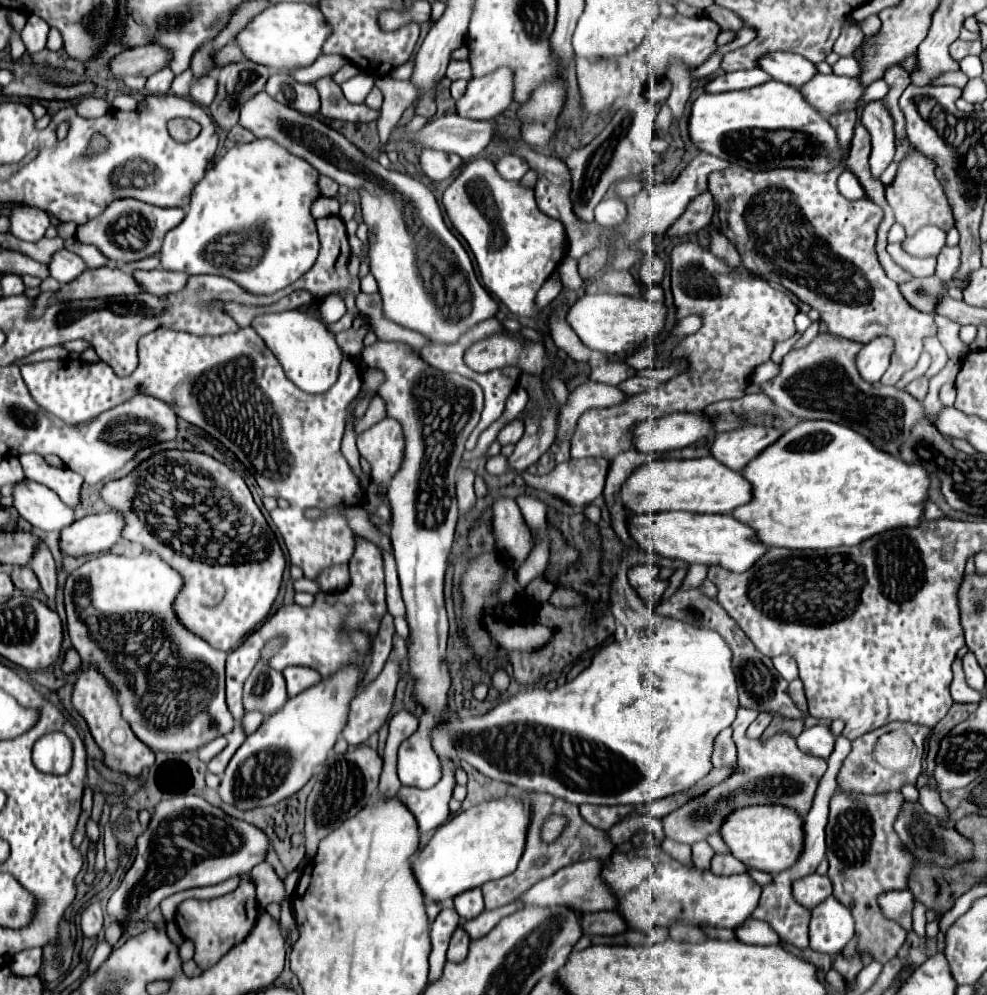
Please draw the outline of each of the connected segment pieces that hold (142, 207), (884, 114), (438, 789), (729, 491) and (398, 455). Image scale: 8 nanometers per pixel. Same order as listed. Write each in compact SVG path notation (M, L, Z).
M115 199L99 217L83 223L75 231L75 239L79 243L95 245L109 261L113 261L117 267L125 267L127 263L151 257L161 251L163 237L167 231L177 227L183 221L185 213L183 209L163 209L155 207L137 199Z
M883 99L871 101L861 111L861 123L871 133L871 173L873 177L879 177L883 169L893 161L895 157L895 135L893 135L893 117L885 105Z
M441 757L441 779L431 789L415 789L415 787L401 787L397 797L409 807L419 823L419 831L431 831L443 825L449 819L449 799L455 787L455 771L459 763L447 757Z
M713 457L701 459L657 459L637 467L623 483L619 503L631 513L731 513L735 507L751 501L751 485L739 471L727 469Z
M381 419L357 435L357 449L371 465L371 481L387 485L401 467L405 442L395 419Z

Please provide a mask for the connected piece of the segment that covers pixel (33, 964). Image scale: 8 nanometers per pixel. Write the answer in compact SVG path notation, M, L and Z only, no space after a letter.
M33 947L33 949L25 949L23 953L15 955L11 973L17 977L31 977L37 975L41 969L41 959L43 959L43 951L41 947Z

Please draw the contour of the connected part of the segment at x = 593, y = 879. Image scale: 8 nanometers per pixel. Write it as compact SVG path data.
M589 859L589 861L579 861L579 863L573 863L569 867L563 867L555 875L539 881L531 889L527 889L519 897L519 901L523 901L523 907L535 907L535 905L537 907L555 907L555 905L563 905L563 907L569 907L569 909L573 909L577 913L611 911L611 909L615 909L617 901L615 901L613 893L607 891L607 887L599 879L599 873L601 873L603 865L605 865L605 861Z

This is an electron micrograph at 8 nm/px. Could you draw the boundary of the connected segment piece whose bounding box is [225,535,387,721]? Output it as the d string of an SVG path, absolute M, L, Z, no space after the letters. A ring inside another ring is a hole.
M355 535L355 551L349 561L349 569L347 565L333 565L323 569L315 577L315 583L325 593L317 593L315 603L311 607L301 607L297 603L283 605L259 629L255 629L235 651L231 651L227 657L225 671L227 671L227 705L235 721L241 721L241 717L245 715L241 703L243 683L251 675L253 667L261 661L261 653L271 639L281 637L285 641L283 647L267 661L267 665L277 671L283 671L285 667L291 665L303 665L319 669L321 677L327 677L335 673L343 663L351 661L351 657L355 657L355 647L351 647L347 631L363 629L367 635L375 637L381 617L387 613L383 579L385 575L383 575L381 549L373 541ZM349 571L351 571L351 581L349 581Z

